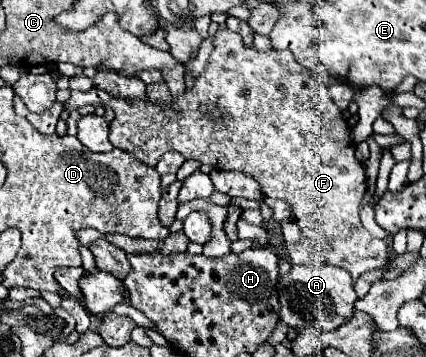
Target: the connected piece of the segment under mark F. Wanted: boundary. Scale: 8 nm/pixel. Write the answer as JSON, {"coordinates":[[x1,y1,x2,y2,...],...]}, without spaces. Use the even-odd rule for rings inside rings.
{"coordinates":[[219,28,213,36,213,52,205,70,193,80,193,86,181,96,175,96,169,106,141,98,111,98,111,94,97,88,91,92,71,92,71,98,63,106,67,112,73,112,83,104,111,108,115,112,115,120,111,122,111,144,133,152,135,158,147,166,155,166,167,150,177,150,187,160,197,160,219,170,241,170,259,182,261,192,267,198,285,200,292,210,289,220,293,220,301,230,299,244,285,242,291,266,327,262,345,266,351,276,357,278,371,268,387,264,387,240,371,236,359,222,359,208,367,192,367,178,365,166,355,158,349,124,343,118,343,112,329,98,327,86,313,78,307,68,299,66,291,52,259,52,245,46,239,34]]}

